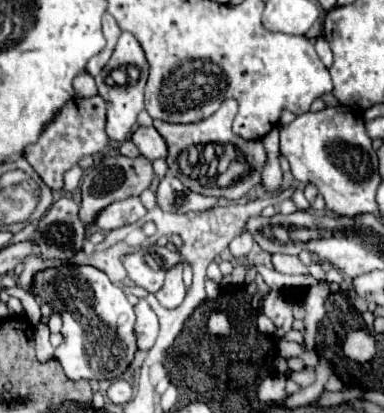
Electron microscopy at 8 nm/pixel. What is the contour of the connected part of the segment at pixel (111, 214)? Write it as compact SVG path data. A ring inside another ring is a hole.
M139 197L123 199L119 203L111 203L111 207L107 207L107 211L103 211L103 215L99 215L99 219L95 219L95 225L107 233L111 229L117 229L117 227L143 219L145 213L147 213L147 209L143 207Z

